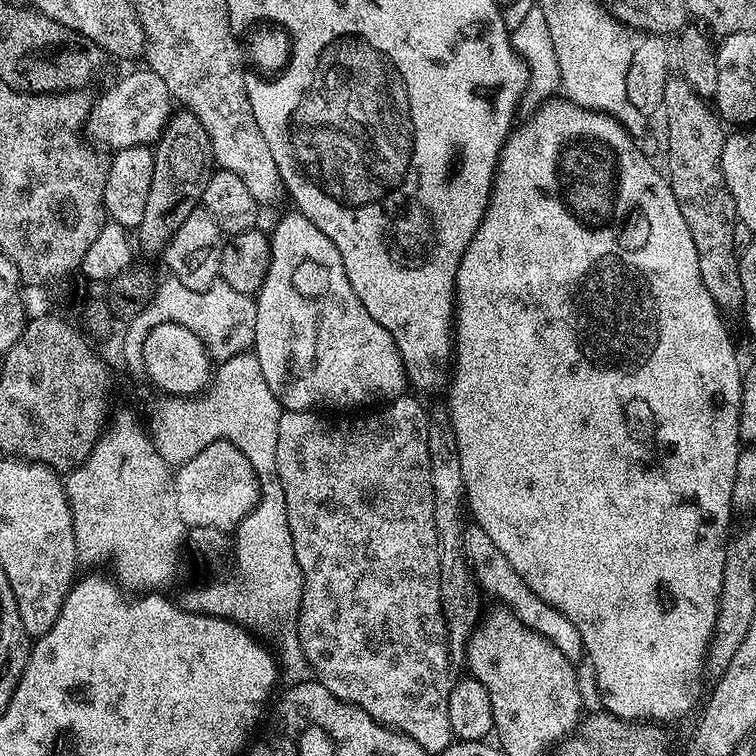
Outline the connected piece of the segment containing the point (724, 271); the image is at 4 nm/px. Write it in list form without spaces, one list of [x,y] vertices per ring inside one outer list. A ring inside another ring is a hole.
[[[670,78],[665,86],[662,116],[668,119],[668,168],[666,175],[668,185],[672,188],[674,198],[678,202],[678,210],[682,210],[682,218],[686,218],[686,226],[690,229],[690,238],[694,238],[694,250],[698,250],[698,274],[702,274],[702,286],[706,286],[706,294],[714,298],[721,313],[739,313],[744,307],[742,294],[742,274],[740,258],[734,248],[734,226],[738,223],[736,203],[726,186],[726,178],[722,174],[722,150],[726,135],[725,125],[714,111],[707,99],[699,96],[683,78]]]

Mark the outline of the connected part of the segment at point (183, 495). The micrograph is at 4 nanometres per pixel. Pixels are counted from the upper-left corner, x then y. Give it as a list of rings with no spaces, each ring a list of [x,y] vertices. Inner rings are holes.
[[[228,440],[211,443],[210,446],[206,446],[206,450],[194,454],[194,458],[190,458],[184,464],[179,465],[172,476],[171,489],[182,522],[189,529],[197,528],[197,530],[204,530],[208,522],[212,522],[212,524],[217,524],[218,531],[225,532],[230,524],[239,525],[242,512],[250,504],[256,504],[260,499],[260,483],[257,482],[256,471],[250,465],[250,460],[246,458],[244,452],[238,450]],[[208,460],[210,460],[210,472],[216,470],[224,480],[224,486],[222,486],[224,490],[220,490],[220,494],[224,496],[224,500],[228,498],[228,502],[222,502],[222,504],[210,502],[208,504],[208,498],[210,498],[208,496]],[[226,478],[228,478],[228,484],[226,484]],[[230,496],[232,496],[232,502],[230,502]],[[212,506],[216,506],[216,510],[222,510],[226,516],[212,518],[210,516]]]

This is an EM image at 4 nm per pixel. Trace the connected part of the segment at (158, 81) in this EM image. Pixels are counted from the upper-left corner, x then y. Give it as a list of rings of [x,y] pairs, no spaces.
[[[149,68],[136,70],[118,81],[91,105],[86,130],[114,150],[134,145],[151,145],[163,135],[174,112],[166,82]]]

